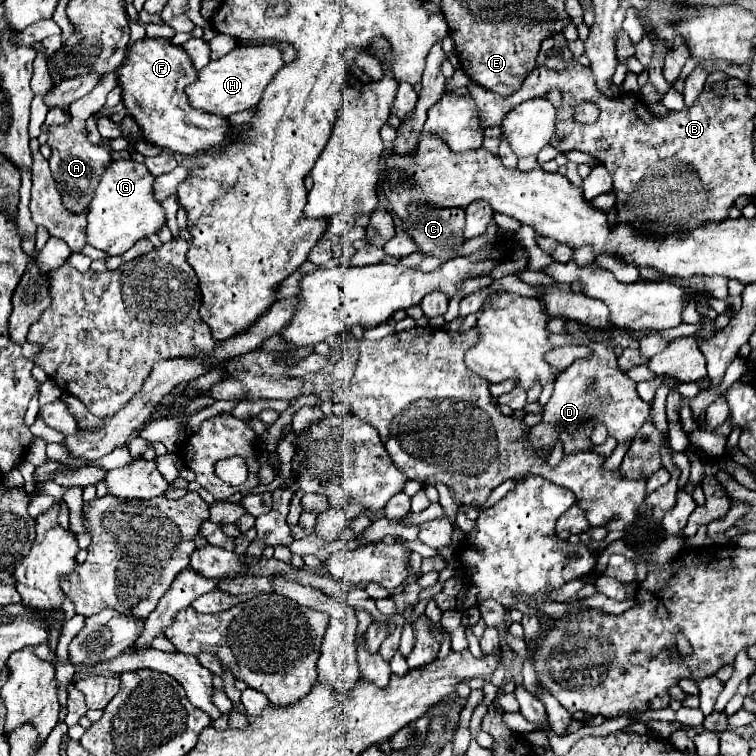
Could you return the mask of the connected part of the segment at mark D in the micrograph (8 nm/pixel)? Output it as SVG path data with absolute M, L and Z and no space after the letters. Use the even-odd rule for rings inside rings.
M566 320L564 332L572 338L572 344L588 346L592 354L584 360L576 360L568 370L560 372L560 376L556 378L554 394L542 412L542 422L530 430L530 438L534 440L534 444L542 444L542 448L552 450L556 440L560 438L564 442L564 452L588 450L590 434L598 424L604 424L608 428L608 434L614 436L618 442L626 442L628 438L636 436L636 432L648 420L652 406L638 396L636 382L632 382L624 372L618 370L614 348L592 340L584 324L574 320ZM592 382L596 384L594 390L586 390Z

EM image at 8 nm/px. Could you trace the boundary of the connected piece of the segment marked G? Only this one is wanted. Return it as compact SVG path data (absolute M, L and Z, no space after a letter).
M124 158L110 162L100 176L94 200L90 200L86 210L86 242L108 256L118 256L132 248L140 238L156 234L166 222L166 216L164 208L154 200L152 182L154 176L146 172L146 166L140 162Z

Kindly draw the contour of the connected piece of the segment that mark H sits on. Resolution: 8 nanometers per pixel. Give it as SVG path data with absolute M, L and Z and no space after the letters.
M238 46L226 56L212 60L198 72L196 82L192 82L186 88L186 96L190 100L192 108L200 108L208 114L220 114L230 116L240 110L250 110L258 104L262 96L262 88L272 80L274 72L282 68L282 54L274 46L256 46L256 48L244 48Z

